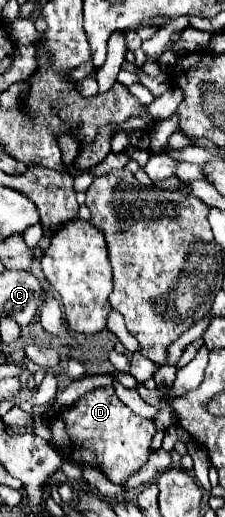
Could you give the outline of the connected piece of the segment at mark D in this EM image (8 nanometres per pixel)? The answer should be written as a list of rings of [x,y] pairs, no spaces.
[[[99,387],[85,393],[73,407],[63,409],[57,417],[49,419],[49,429],[53,443],[61,449],[61,455],[67,461],[95,465],[117,485],[123,485],[149,459],[149,443],[155,435],[153,421],[135,415],[121,403],[113,387]]]

